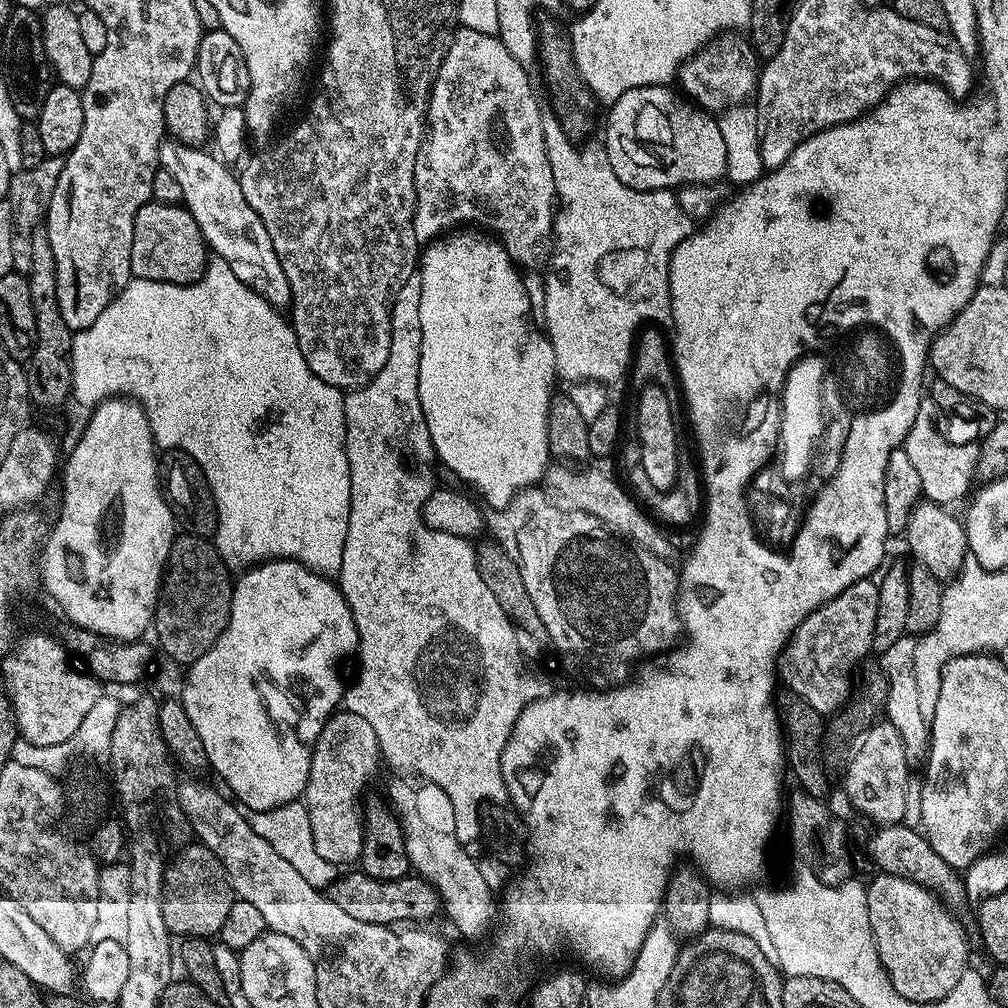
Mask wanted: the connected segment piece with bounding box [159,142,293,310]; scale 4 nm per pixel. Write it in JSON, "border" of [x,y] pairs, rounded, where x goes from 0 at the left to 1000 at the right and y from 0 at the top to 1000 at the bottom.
{"border":[[[164,141],[159,145],[158,166],[169,169],[169,173],[173,173],[177,177],[183,192],[182,205],[187,207],[192,220],[196,220],[205,245],[217,257],[223,258],[228,264],[228,268],[234,270],[234,275],[241,282],[252,287],[269,306],[289,307],[291,299],[288,280],[284,276],[284,268],[280,268],[280,260],[272,248],[272,240],[268,240],[268,232],[264,232],[264,224],[260,224],[260,216],[256,216],[256,212],[252,212],[252,204],[248,204],[248,200],[244,200],[244,192],[240,192],[237,174],[233,170],[229,171],[231,168],[217,154],[210,151],[209,153],[202,147],[187,147],[183,143]]]}

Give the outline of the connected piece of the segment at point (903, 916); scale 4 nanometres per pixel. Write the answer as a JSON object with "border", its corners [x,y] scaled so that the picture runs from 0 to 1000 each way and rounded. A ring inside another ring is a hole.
{"border":[[[869,867],[861,882],[861,906],[873,947],[883,953],[883,967],[891,977],[896,988],[905,992],[925,993],[942,986],[954,970],[957,960],[961,959],[960,933],[952,923],[949,913],[921,882],[903,875],[897,869]]]}

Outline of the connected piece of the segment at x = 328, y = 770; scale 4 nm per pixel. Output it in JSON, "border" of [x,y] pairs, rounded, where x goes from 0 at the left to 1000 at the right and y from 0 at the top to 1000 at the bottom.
{"border":[[[344,704],[330,706],[329,711],[323,716],[323,720],[319,720],[319,728],[315,728],[313,739],[310,745],[308,772],[306,779],[302,782],[300,794],[306,799],[308,823],[312,827],[312,843],[315,843],[315,847],[319,851],[323,851],[323,855],[334,859],[340,859],[340,857],[349,859],[358,852],[361,819],[359,806],[353,803],[353,793],[356,792],[365,770],[371,769],[373,761],[377,758],[377,742],[379,743],[379,735],[374,732],[371,720],[367,720],[367,716],[363,716],[363,712],[355,712],[355,708]]]}

